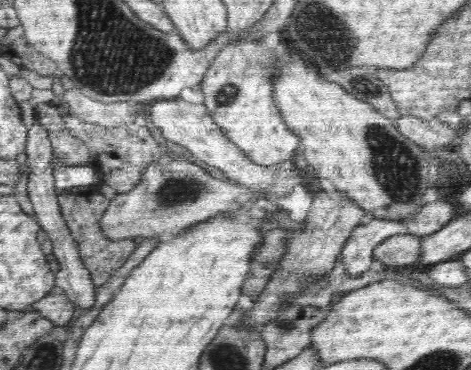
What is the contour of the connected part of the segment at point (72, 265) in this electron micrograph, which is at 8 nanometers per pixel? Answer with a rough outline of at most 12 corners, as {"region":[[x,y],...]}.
{"region":[[28,129],[27,191],[50,237],[56,285],[82,310],[95,305],[91,276],[62,216],[52,145]]}

